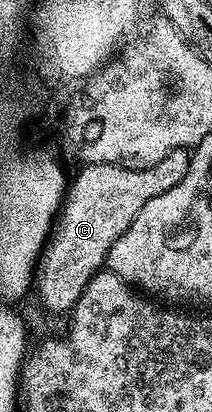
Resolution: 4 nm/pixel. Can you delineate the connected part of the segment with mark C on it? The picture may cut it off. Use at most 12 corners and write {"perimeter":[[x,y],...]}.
{"perimeter":[[190,149],[73,174],[36,270],[69,314],[148,199],[188,175]]}

